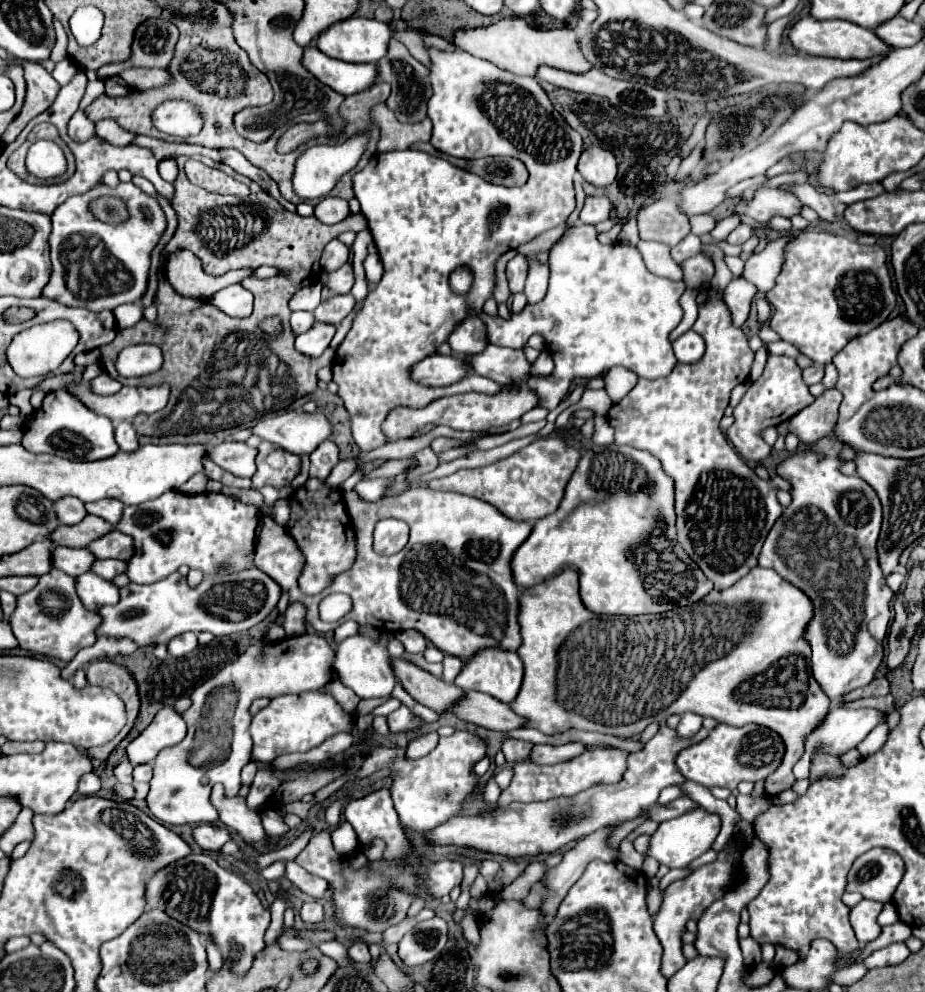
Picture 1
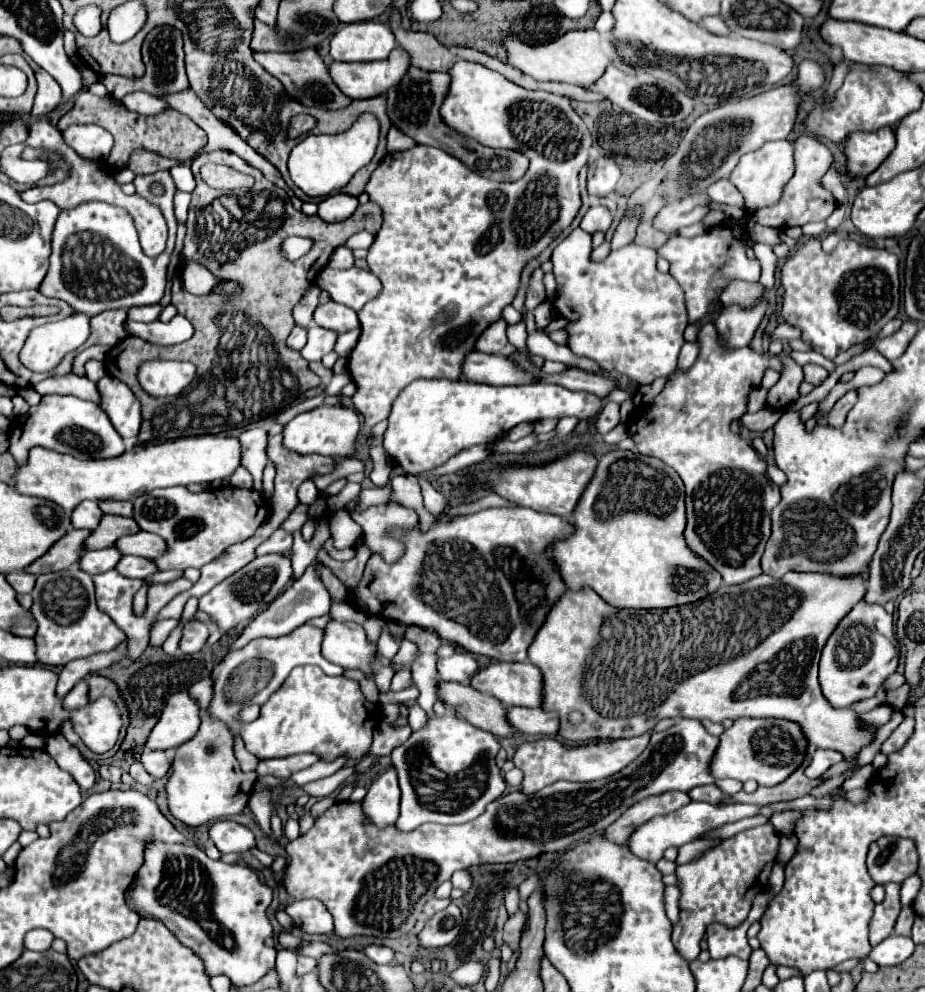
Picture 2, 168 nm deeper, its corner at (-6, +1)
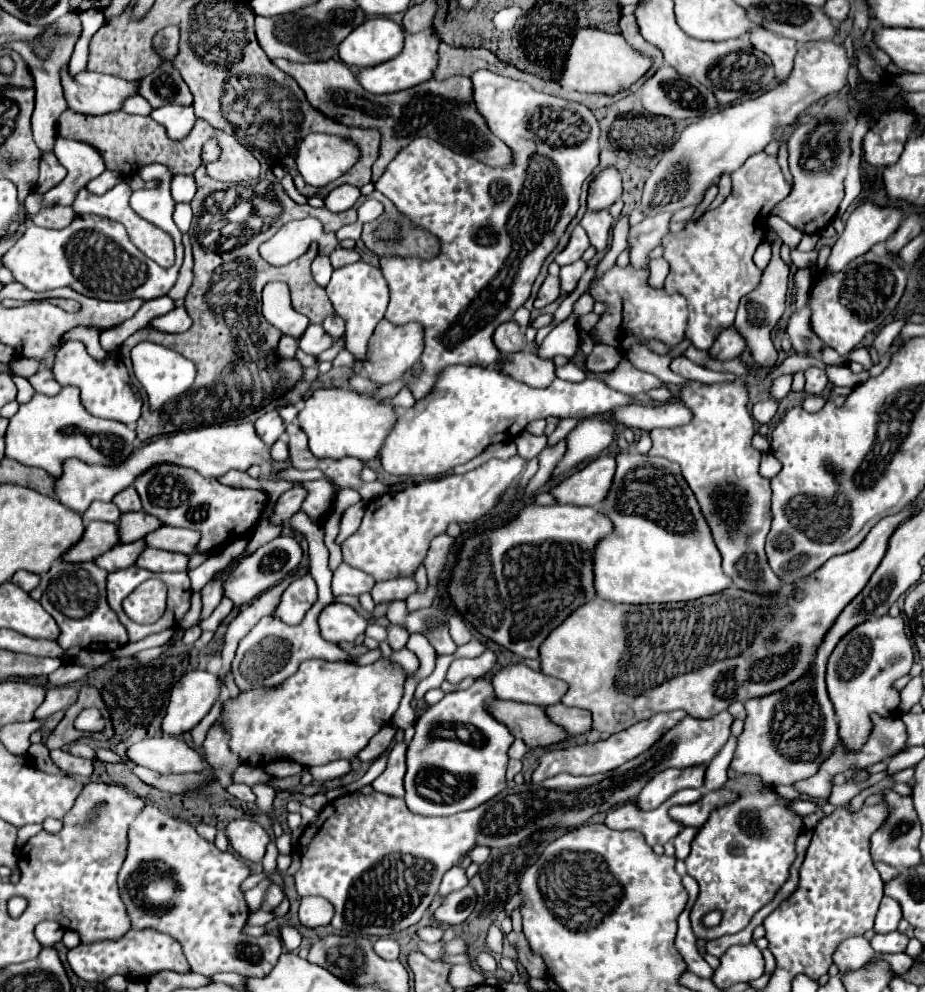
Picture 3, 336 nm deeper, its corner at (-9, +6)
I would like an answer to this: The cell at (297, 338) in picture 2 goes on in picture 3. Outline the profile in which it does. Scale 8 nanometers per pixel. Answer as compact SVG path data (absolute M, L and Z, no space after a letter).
M282 336L280 344L278 344L278 356L280 356L280 358L294 358L296 348L298 348L298 346L296 346L296 340L294 340L294 338Z

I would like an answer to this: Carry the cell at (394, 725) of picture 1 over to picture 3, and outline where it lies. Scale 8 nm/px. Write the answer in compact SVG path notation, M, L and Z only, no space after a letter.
M380 658L374 664L358 666L352 662L328 662L328 660L306 660L290 680L268 688L242 690L236 698L226 698L222 704L220 722L230 736L230 750L238 754L240 764L262 766L272 760L292 760L306 768L328 764L334 760L358 760L358 752L370 742L382 726L390 724L398 704L404 696L407 675L402 666Z

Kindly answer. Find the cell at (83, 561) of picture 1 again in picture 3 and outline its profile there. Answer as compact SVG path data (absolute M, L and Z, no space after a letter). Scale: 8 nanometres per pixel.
M136 540L136 542L128 542L128 544L118 544L118 546L114 546L114 550L108 550L102 556L98 556L96 564L100 568L108 570L108 572L124 570L124 568L130 568L136 562L136 558L142 554L144 548L146 548L144 540Z

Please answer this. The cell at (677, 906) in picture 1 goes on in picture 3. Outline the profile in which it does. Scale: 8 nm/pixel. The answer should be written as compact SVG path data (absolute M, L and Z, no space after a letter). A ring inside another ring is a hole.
M738 774L722 788L736 792L738 798L710 814L710 818L698 828L692 852L686 858L688 874L700 884L690 922L694 936L702 940L736 934L776 896L790 876L790 866L796 860L796 838L804 828L802 816L788 808L788 800L780 798L776 790L756 774ZM742 824L746 824L746 830ZM710 910L722 910L724 918L720 926L706 930L702 926L702 916Z

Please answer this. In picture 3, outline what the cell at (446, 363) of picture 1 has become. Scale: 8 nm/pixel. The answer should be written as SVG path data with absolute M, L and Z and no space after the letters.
M528 350L518 352L518 354L508 354L500 362L500 370L510 372L510 376L534 388L548 388L556 378L554 362L538 358L536 354Z

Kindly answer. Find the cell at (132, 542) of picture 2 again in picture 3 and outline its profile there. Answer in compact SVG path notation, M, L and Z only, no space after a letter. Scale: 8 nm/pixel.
M162 526L156 532L148 534L144 540L152 548L182 552L182 554L194 554L198 548L198 542L200 542L200 532L188 530L188 528Z

